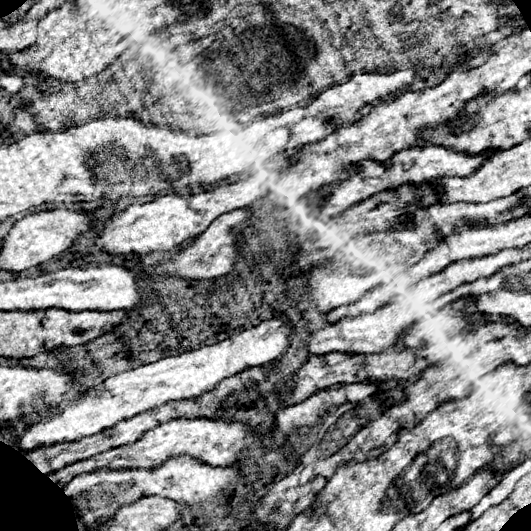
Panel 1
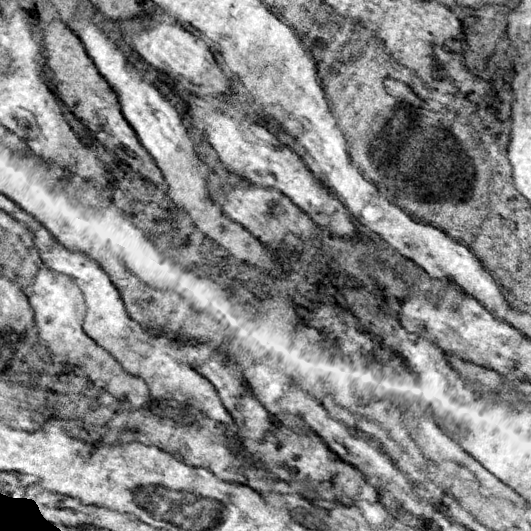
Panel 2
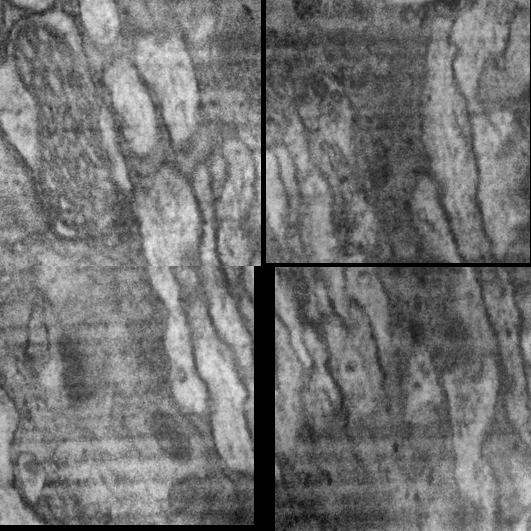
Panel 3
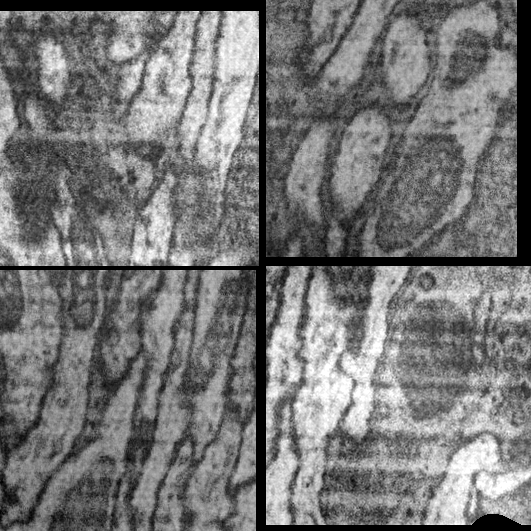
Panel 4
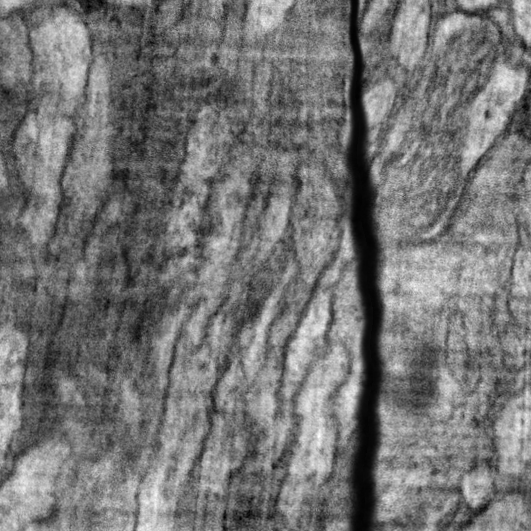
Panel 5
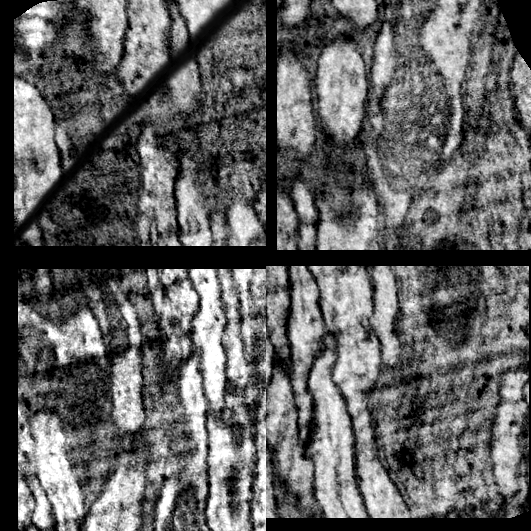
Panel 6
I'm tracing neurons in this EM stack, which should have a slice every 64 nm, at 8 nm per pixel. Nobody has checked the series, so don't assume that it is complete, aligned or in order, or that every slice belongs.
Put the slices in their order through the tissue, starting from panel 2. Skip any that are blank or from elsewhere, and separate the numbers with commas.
2, 1, 4, 6, 5, 3

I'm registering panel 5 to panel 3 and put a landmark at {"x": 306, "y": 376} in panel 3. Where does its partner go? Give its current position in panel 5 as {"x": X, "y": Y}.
{"x": 250, "y": 374}

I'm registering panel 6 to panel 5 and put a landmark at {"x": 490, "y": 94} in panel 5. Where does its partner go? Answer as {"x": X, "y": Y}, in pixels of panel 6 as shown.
{"x": 449, "y": 7}

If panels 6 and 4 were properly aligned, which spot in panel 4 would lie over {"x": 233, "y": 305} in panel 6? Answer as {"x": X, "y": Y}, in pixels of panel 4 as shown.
{"x": 200, "y": 297}

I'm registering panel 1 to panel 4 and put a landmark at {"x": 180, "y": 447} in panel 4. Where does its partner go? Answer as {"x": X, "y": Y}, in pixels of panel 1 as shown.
{"x": 451, "y": 231}

